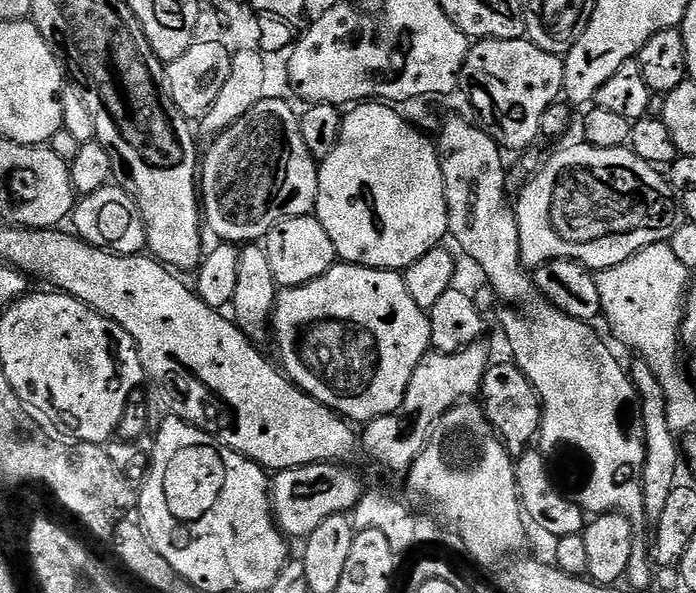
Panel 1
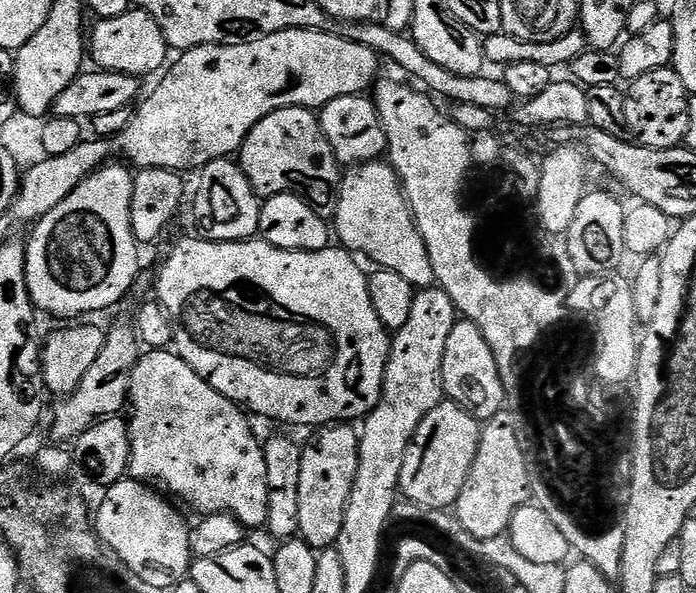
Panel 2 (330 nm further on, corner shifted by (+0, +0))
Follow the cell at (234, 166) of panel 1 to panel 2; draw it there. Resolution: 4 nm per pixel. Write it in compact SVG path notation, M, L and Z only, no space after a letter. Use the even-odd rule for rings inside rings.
M283 108L262 118L262 122L258 122L244 139L238 163L257 196L267 198L294 194L307 200L325 218L335 213L342 168L322 134L320 121L313 109Z

